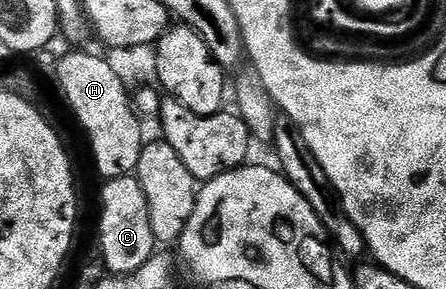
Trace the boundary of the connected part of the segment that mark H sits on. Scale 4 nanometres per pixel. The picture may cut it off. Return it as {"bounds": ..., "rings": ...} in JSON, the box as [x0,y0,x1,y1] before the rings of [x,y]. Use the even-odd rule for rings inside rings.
{"bounds":[55,49,145,180],"rings":[[[71,49],[56,65],[55,75],[59,78],[59,87],[63,90],[76,121],[83,126],[83,131],[91,142],[91,155],[95,158],[96,169],[103,174],[102,178],[109,180],[130,175],[141,161],[145,136],[129,87],[117,77],[102,54],[90,55],[87,51],[79,50],[83,49]]]}

